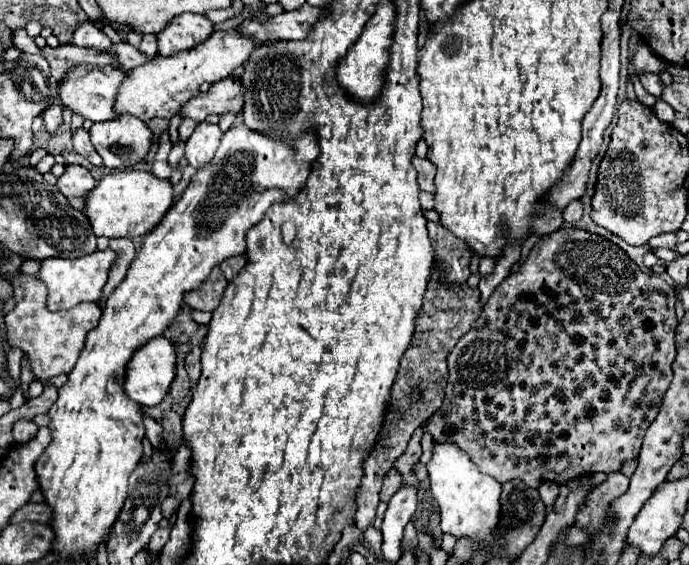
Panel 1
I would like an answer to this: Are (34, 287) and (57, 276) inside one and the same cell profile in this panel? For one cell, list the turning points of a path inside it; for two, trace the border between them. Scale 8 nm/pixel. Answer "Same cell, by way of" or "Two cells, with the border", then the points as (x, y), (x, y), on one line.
Two cells, with the border (37, 275), (40, 279), (44, 280), (48, 288), (46, 305), (50, 311), (70, 310), (72, 307), (85, 302), (99, 303)

